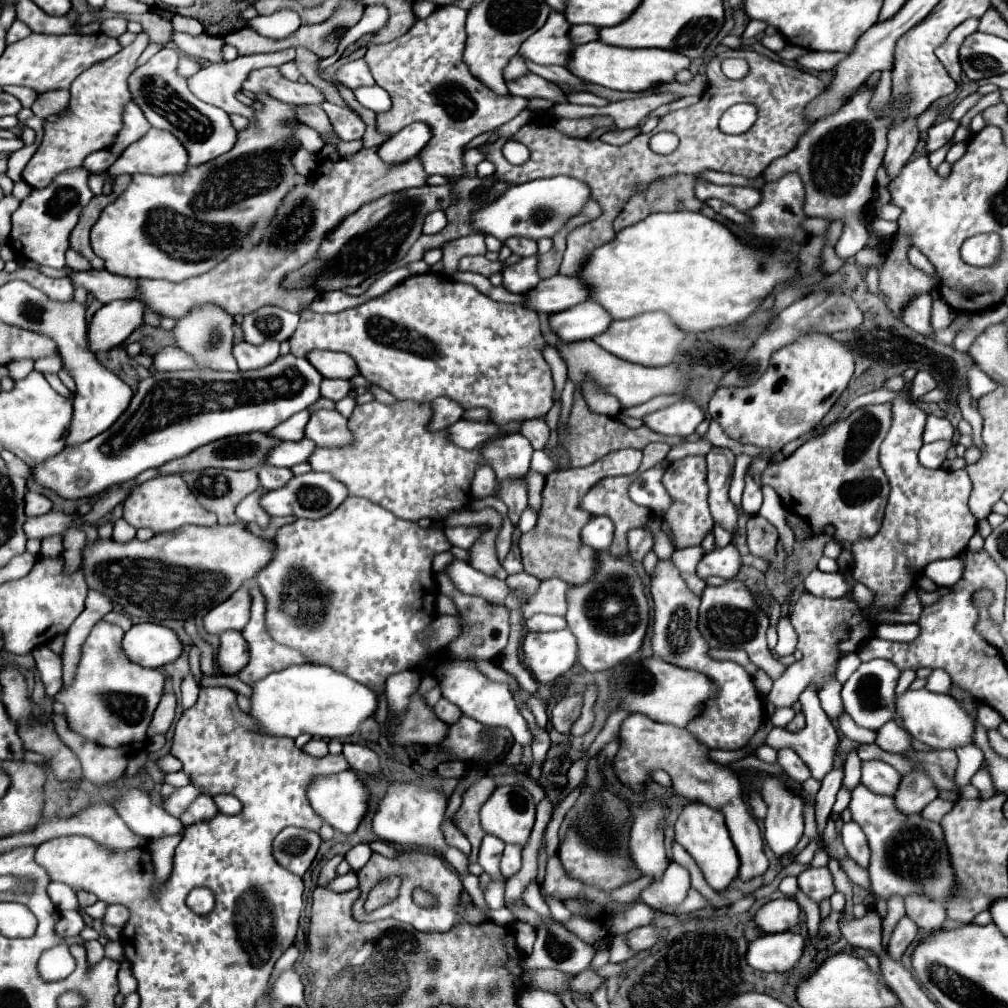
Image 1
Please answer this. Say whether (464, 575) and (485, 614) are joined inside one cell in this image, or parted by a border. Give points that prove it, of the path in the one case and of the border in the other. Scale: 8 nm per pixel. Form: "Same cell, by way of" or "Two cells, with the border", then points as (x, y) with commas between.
Two cells, with the border (446, 574), (452, 578), (457, 589), (460, 589), (463, 593), (482, 597), (492, 604), (506, 604)

